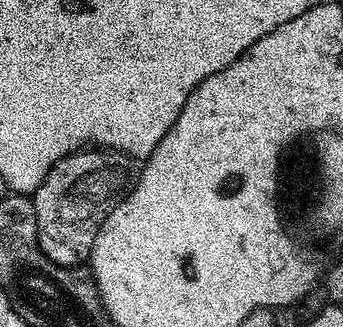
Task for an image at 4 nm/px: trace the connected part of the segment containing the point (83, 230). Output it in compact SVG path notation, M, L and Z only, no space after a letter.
M77 151L64 157L57 165L49 171L44 182L36 188L35 193L31 194L34 203L34 211L36 212L36 234L40 240L40 250L47 255L49 261L55 265L67 265L69 267L79 266L81 263L87 262L92 256L92 248L94 247L94 239L98 235L98 231L102 227L102 223L106 219L106 215L110 215L110 211L114 211L114 207L119 201L128 194L128 190L134 185L134 169L132 173L133 158L125 155L125 153L117 153L115 151L92 151L96 153L84 153L88 151Z

